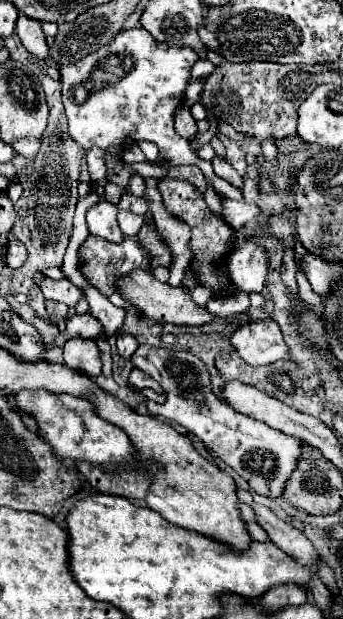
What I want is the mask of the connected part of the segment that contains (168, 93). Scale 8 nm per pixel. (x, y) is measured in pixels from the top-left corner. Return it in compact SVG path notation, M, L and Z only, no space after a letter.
M131 28L113 38L111 44L101 46L101 50L85 56L81 62L73 66L61 66L61 82L63 82L63 104L69 118L69 134L73 140L83 146L85 150L97 146L97 148L123 148L131 142L153 142L159 148L157 160L163 161L165 166L181 166L181 164L195 164L202 170L206 182L211 184L217 193L237 201L244 201L241 190L235 188L227 181L218 177L211 161L201 160L193 150L189 148L189 140L183 140L173 130L173 118L175 110L181 104L183 92L191 80L191 68L199 60L195 50L189 50L187 46L165 46L165 42L155 42L155 38L143 30L143 28Z

